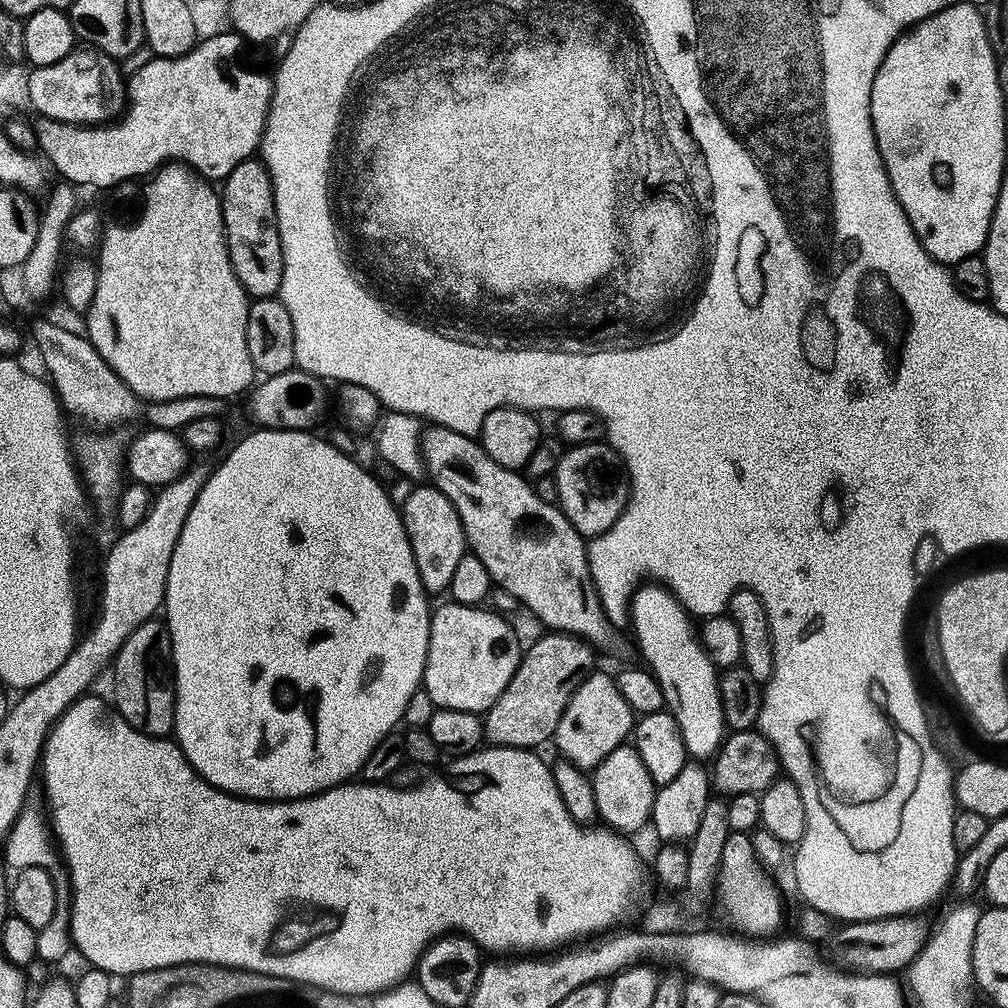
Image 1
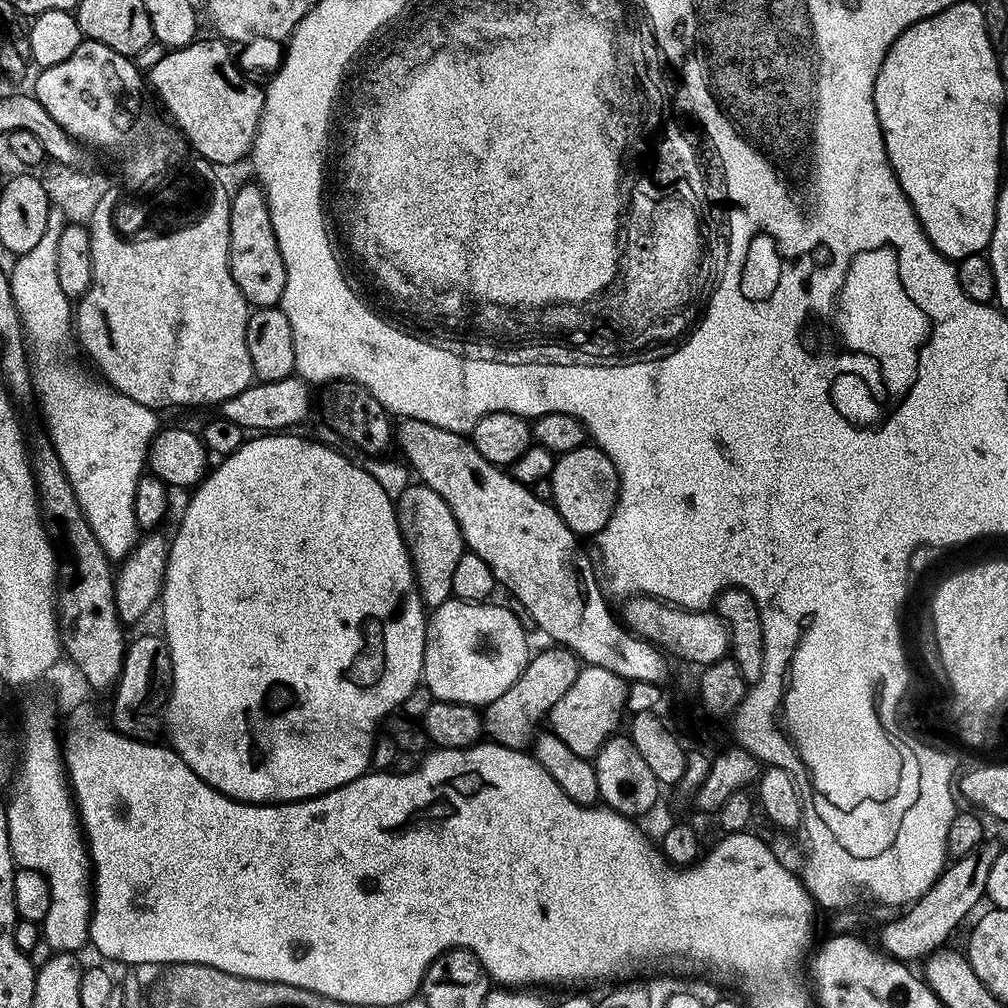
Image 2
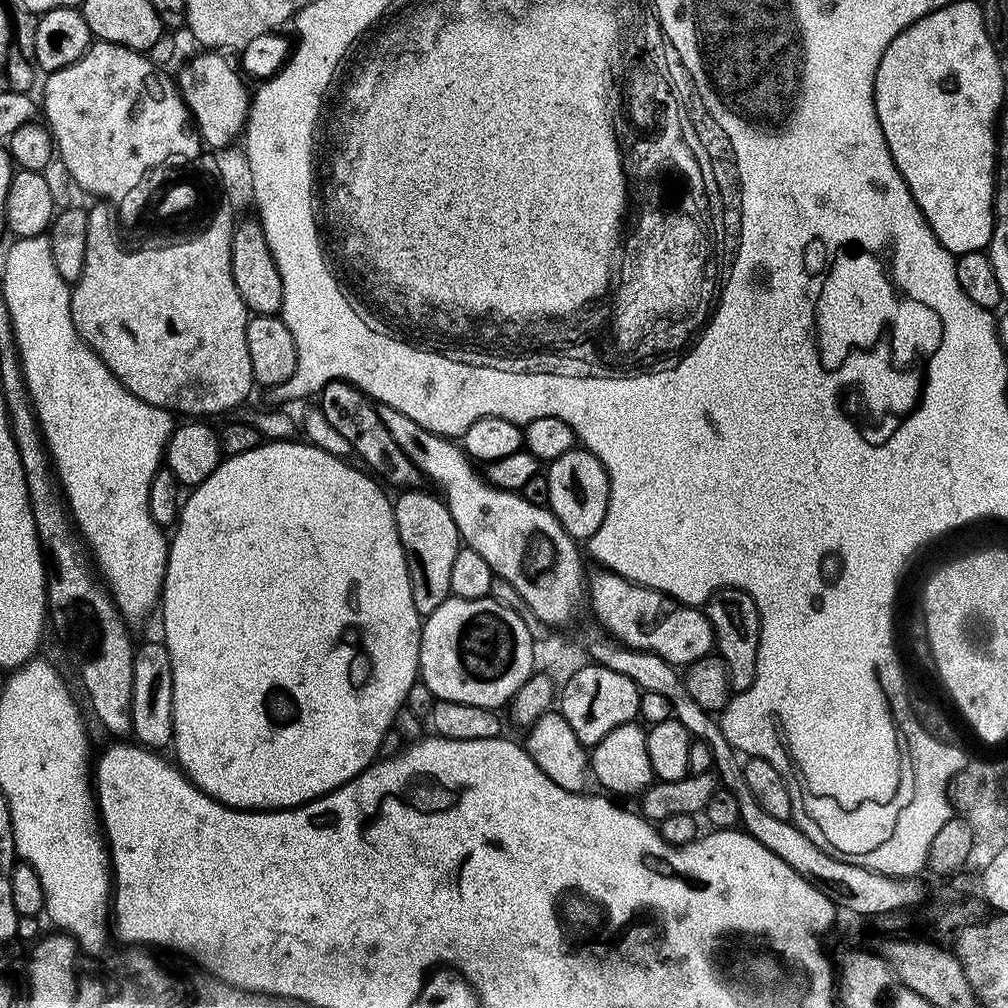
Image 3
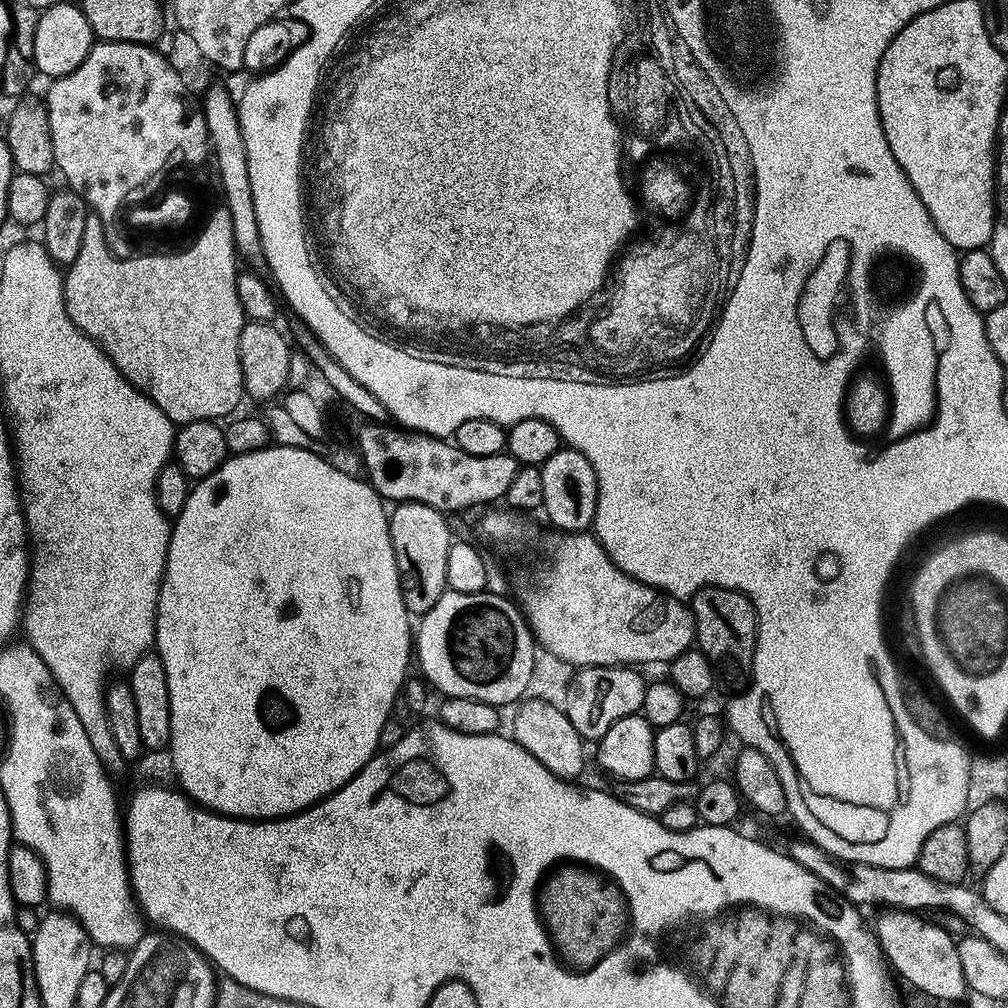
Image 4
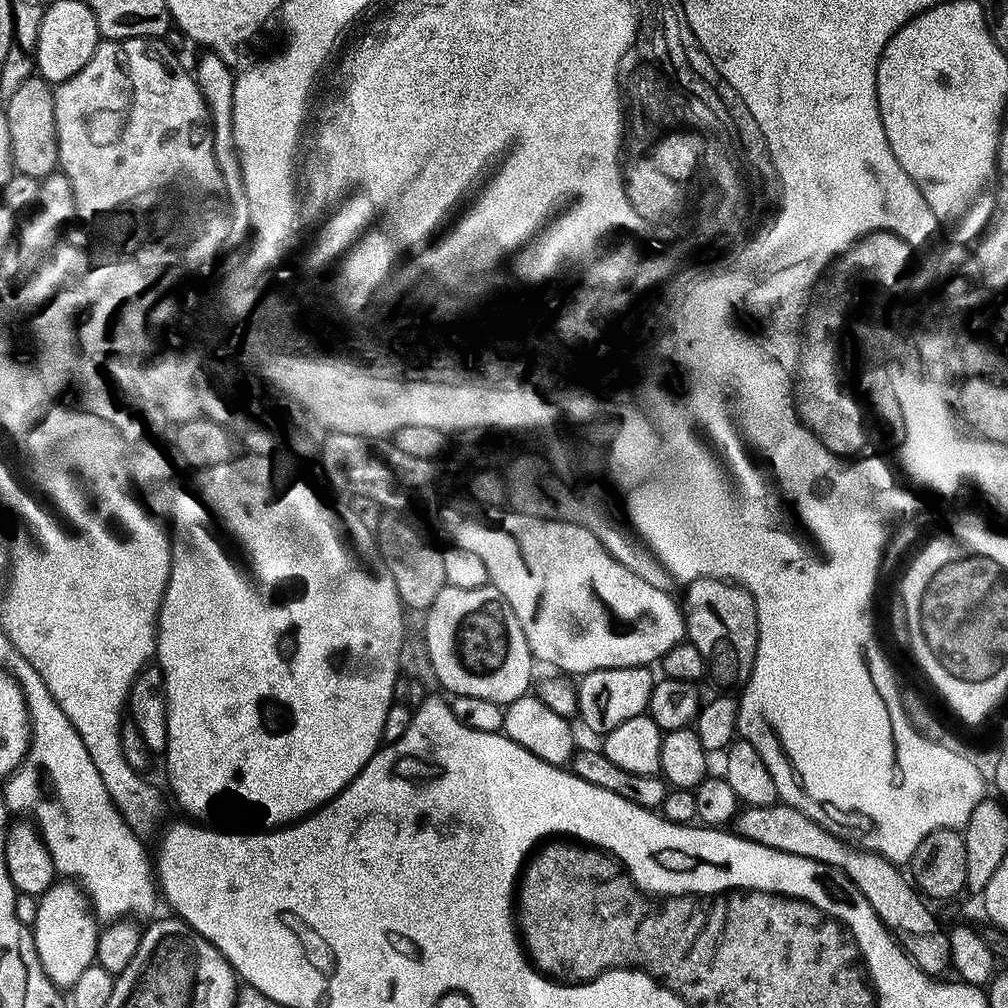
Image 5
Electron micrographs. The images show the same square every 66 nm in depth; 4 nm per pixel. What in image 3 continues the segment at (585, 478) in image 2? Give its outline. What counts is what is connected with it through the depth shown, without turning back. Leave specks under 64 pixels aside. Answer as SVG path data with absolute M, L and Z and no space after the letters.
M577 446L562 454L562 458L551 461L547 465L546 475L550 486L548 507L558 522L562 522L566 534L570 534L577 542L587 542L594 530L602 526L610 498L610 482L602 462L598 462L598 458L594 458L594 454L590 454L587 448Z

